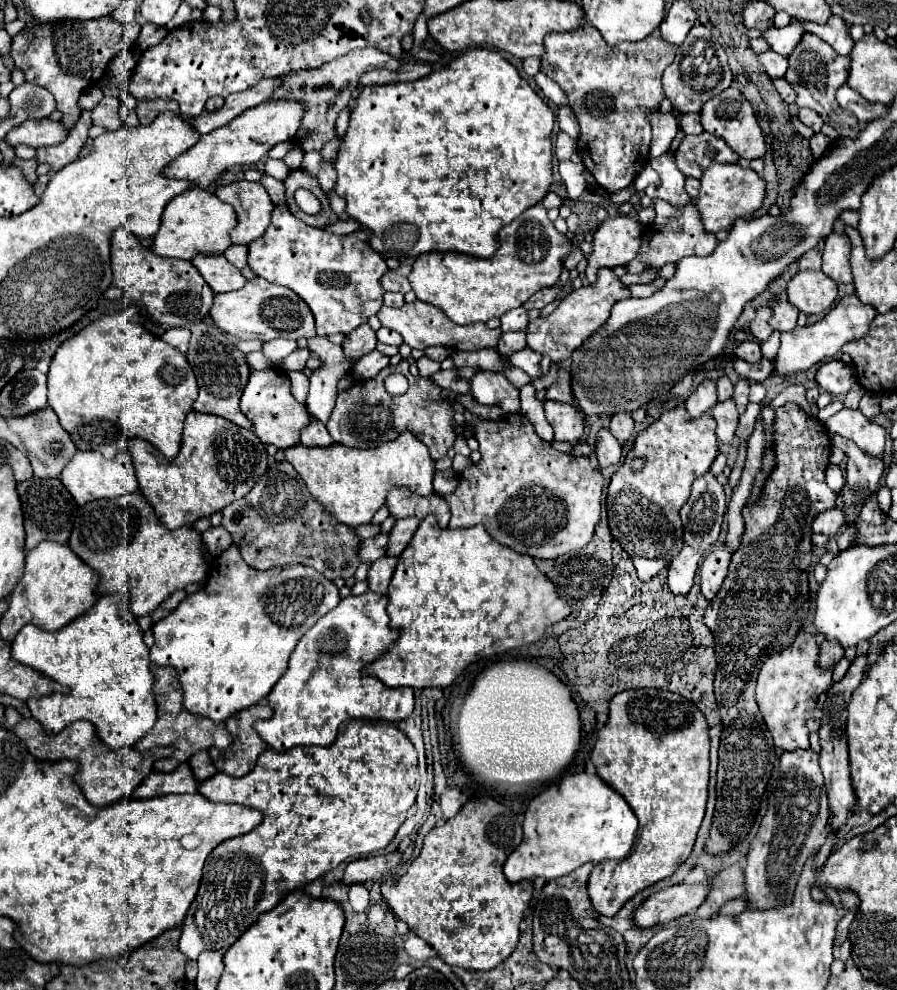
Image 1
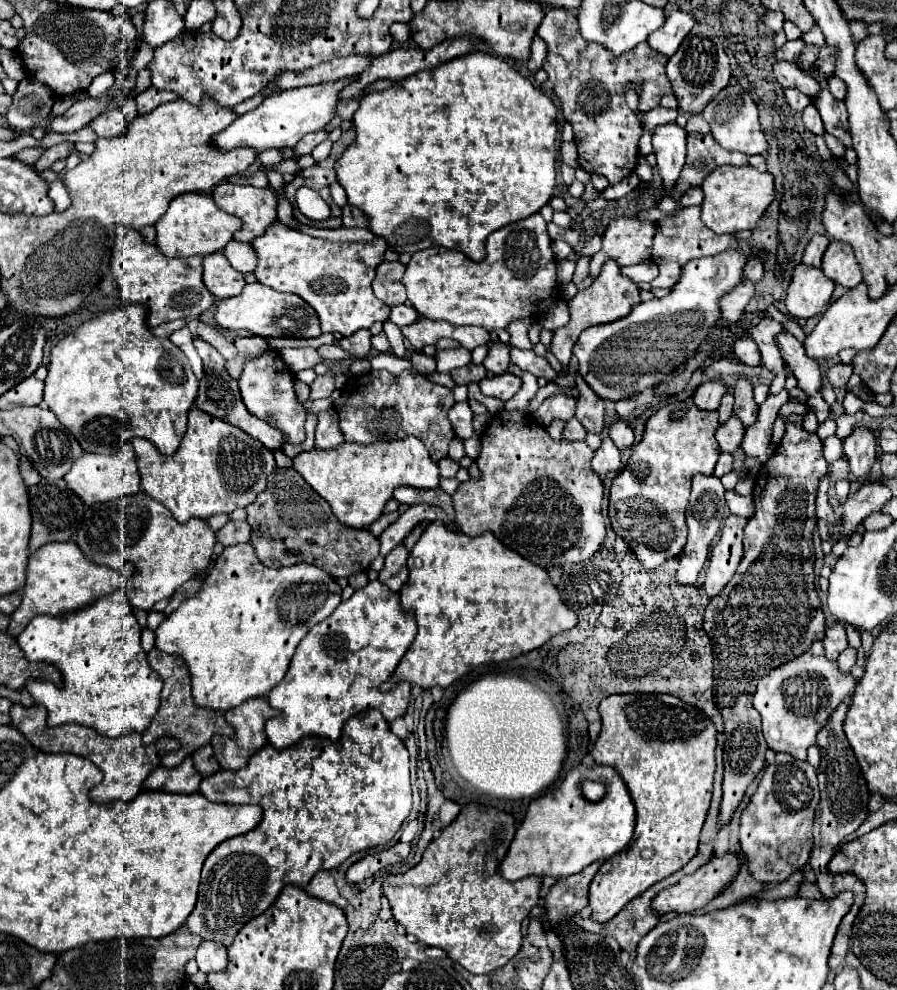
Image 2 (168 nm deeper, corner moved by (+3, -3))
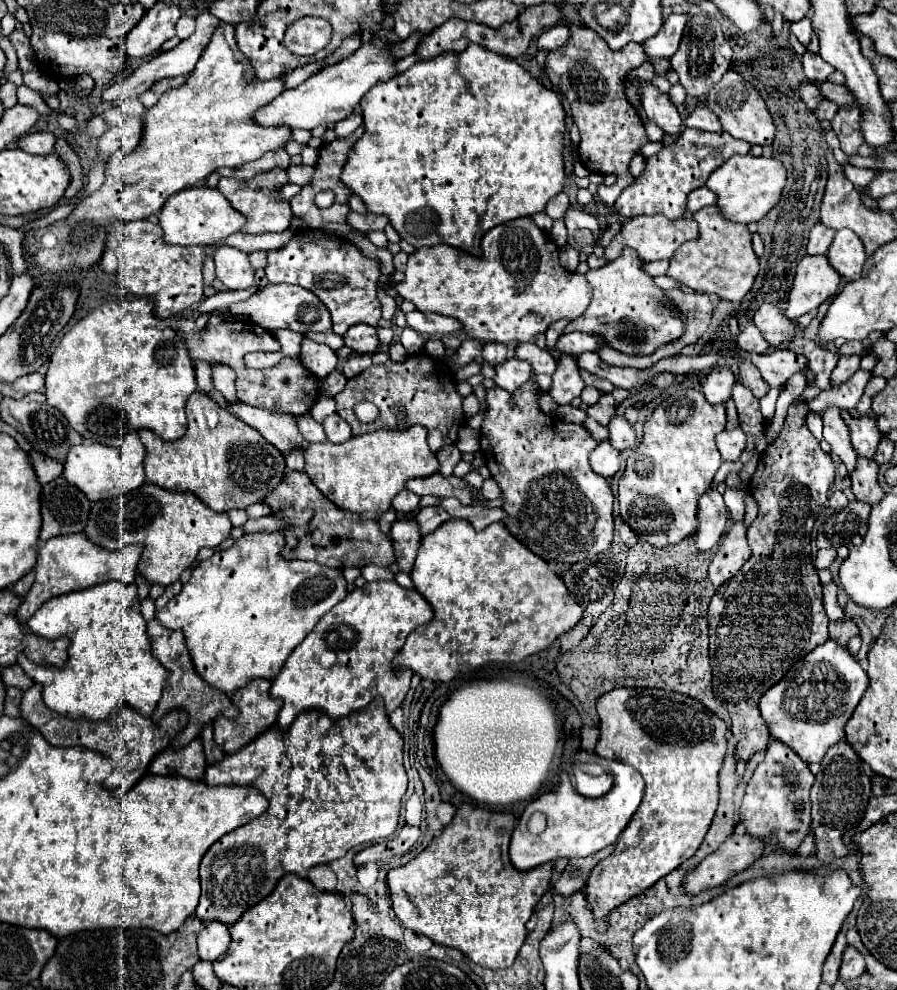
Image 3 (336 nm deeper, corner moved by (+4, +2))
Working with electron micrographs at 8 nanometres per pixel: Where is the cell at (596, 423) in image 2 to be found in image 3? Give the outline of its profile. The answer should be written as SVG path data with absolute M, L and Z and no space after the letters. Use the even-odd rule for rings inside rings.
M603 394L597 404L587 408L587 416L595 418L601 426L607 426L609 420L613 418L613 414L615 414L615 400L611 394Z

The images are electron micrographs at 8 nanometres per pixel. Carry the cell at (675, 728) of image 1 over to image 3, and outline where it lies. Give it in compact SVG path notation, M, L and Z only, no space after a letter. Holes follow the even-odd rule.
M615 688L615 690L611 690L611 692L603 694L603 696L597 700L597 712L599 712L599 718L601 718L601 724L599 724L599 728L601 728L601 738L599 738L599 742L597 742L597 746L595 746L595 752L597 752L599 756L607 758L607 760L621 760L621 762L633 766L633 768L643 776L643 780L645 780L645 784L647 784L647 788L645 788L645 798L643 798L641 806L637 808L637 812L633 814L633 818L631 818L631 822L627 824L627 828L623 830L623 834L619 836L619 842L617 842L617 846L615 846L615 852L613 852L607 860L601 860L601 862L593 868L593 872L591 872L589 880L587 880L585 894L587 894L587 900L589 900L589 904L591 904L591 912L593 912L595 918L605 918L613 908L617 908L619 904L627 902L629 898L641 894L643 890L651 888L657 880L661 880L663 876L667 876L669 872L673 872L675 868L679 868L679 866L681 866L687 858L691 858L691 856L697 852L697 848L701 846L701 842L703 842L703 838L705 838L705 834L707 834L707 830L709 830L709 826L711 826L711 820L713 820L713 816L715 816L717 802L719 802L719 770L721 770L721 764L723 764L725 754L727 754L727 738L725 738L725 736L727 736L727 730L729 730L729 728L727 728L727 724L725 724L719 716L711 714L711 712L709 712L703 704L699 704L697 700L693 700L693 698L685 696L685 694L679 694L679 692L667 692L667 690L659 690L659 688Z

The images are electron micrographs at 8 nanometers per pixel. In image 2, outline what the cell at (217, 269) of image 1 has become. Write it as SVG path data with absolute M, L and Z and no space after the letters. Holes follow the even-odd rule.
M212 253L202 259L204 283L218 299L240 295L244 289L244 275L232 271L232 265L222 253Z

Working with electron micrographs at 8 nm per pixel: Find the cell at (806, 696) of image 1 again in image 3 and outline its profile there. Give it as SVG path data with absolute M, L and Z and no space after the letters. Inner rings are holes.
M827 640L797 662L779 684L763 694L759 710L775 740L791 746L807 764L821 762L829 746L845 738L843 728L867 690L867 680L865 670L849 650L839 646L835 640Z

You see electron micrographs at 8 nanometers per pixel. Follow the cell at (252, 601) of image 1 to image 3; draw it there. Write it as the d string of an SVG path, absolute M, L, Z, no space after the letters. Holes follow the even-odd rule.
M281 532L241 536L229 550L217 550L209 560L199 562L191 580L183 584L183 590L157 610L157 620L165 628L183 630L199 676L225 694L245 686L253 678L273 680L287 656L315 628L319 618L347 596L347 582L341 570L317 562L285 560L281 556L283 546L285 538Z

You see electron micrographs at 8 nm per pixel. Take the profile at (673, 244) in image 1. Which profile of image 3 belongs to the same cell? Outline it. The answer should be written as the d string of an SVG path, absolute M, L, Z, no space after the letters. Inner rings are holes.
M707 206L695 212L695 220L699 224L699 240L685 242L671 258L671 266L667 276L679 280L701 294L715 294L723 300L739 302L753 286L753 280L759 272L759 260L755 260L755 252L751 248L751 232L747 226L739 226L735 222L727 222L717 206Z

